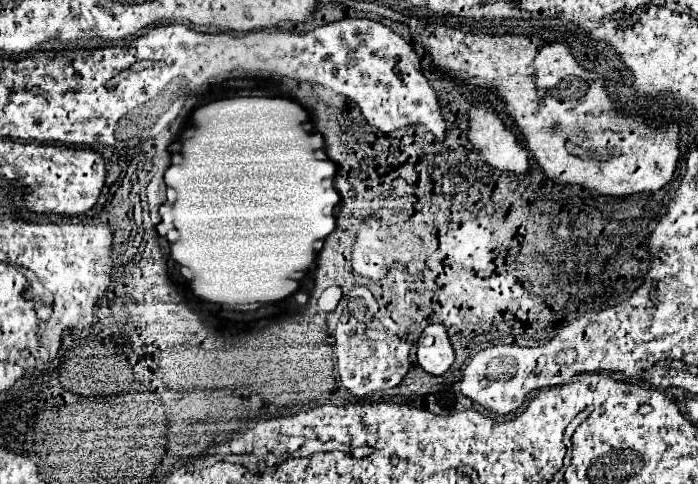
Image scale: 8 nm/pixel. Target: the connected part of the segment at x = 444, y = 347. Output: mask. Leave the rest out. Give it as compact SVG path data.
M428 325L418 341L418 363L424 371L438 377L444 375L454 363L454 349L450 345L444 325Z

